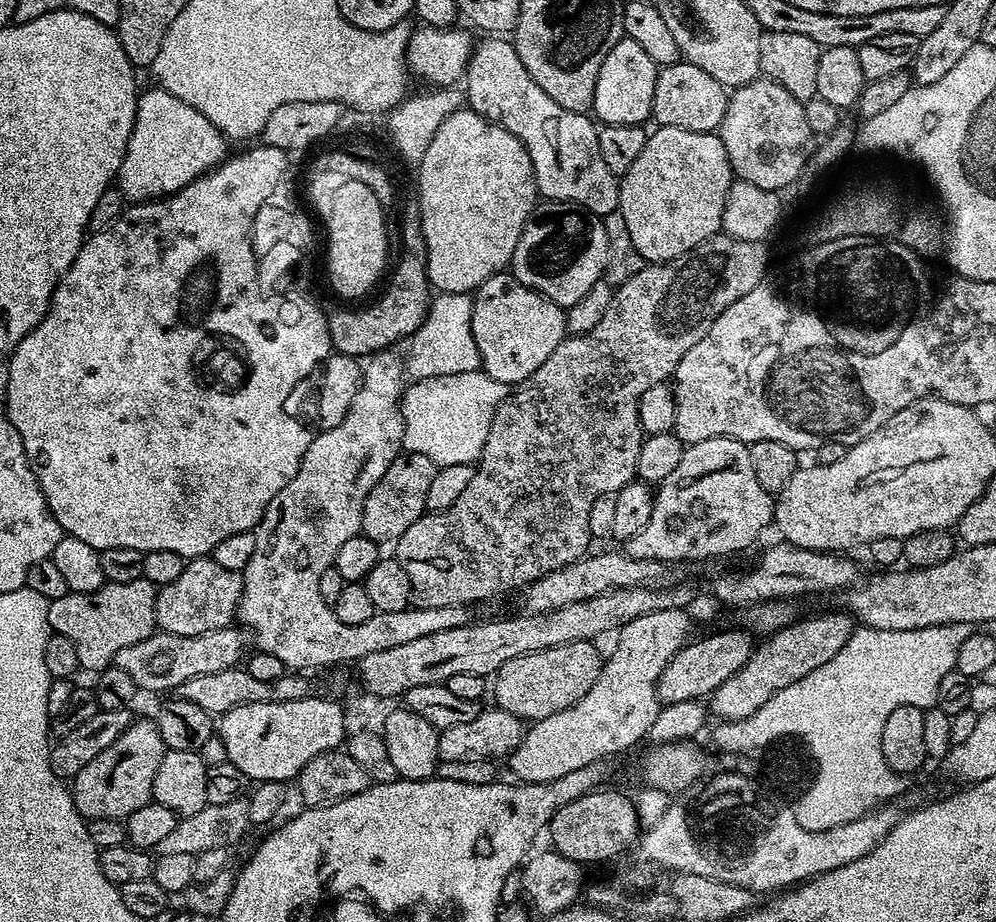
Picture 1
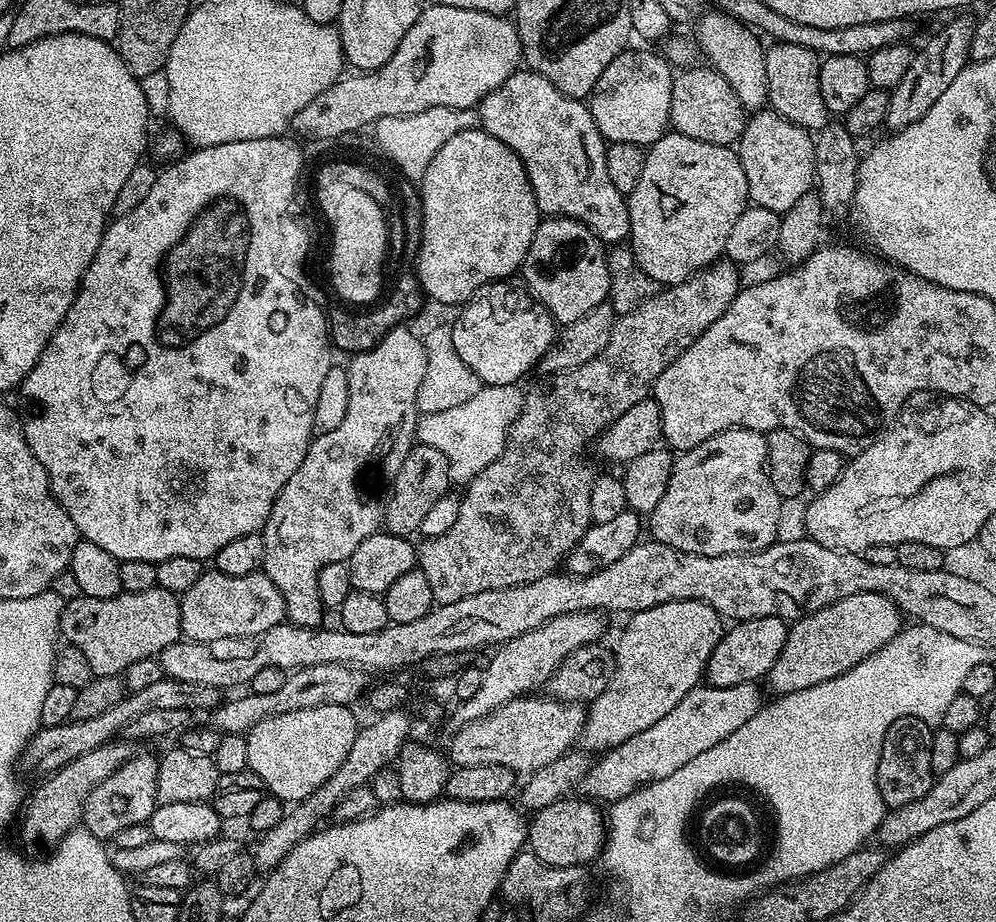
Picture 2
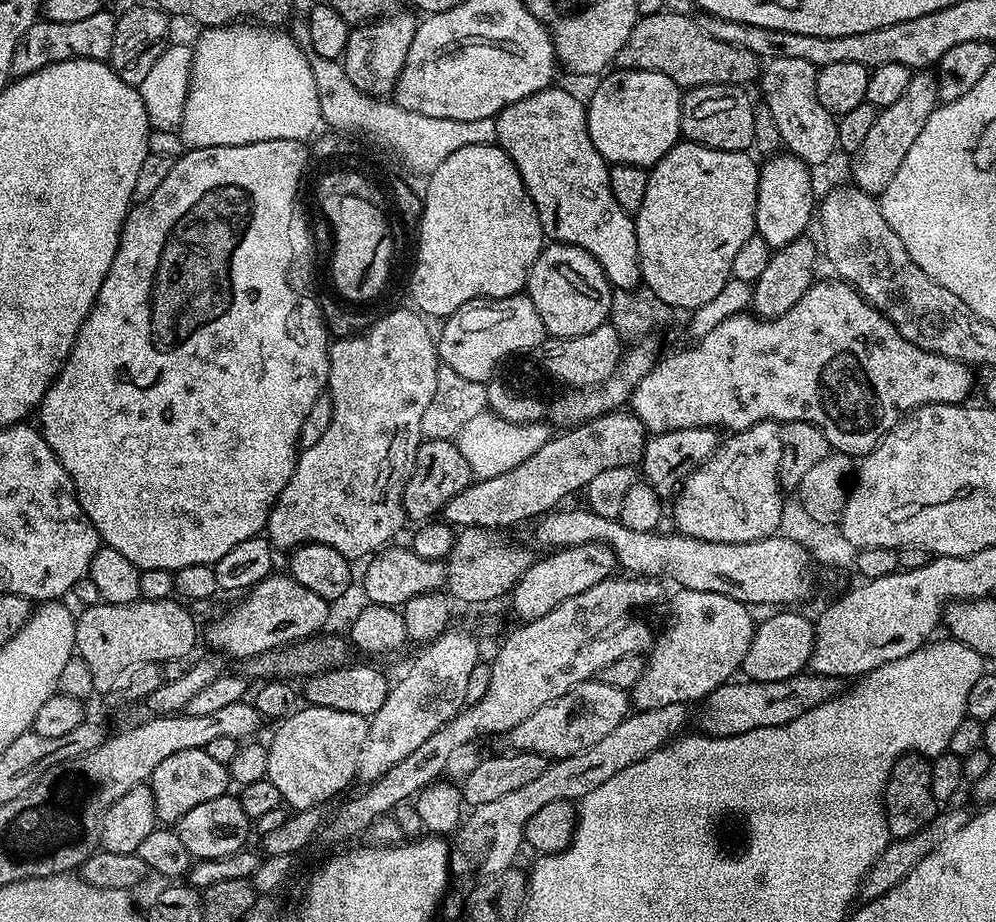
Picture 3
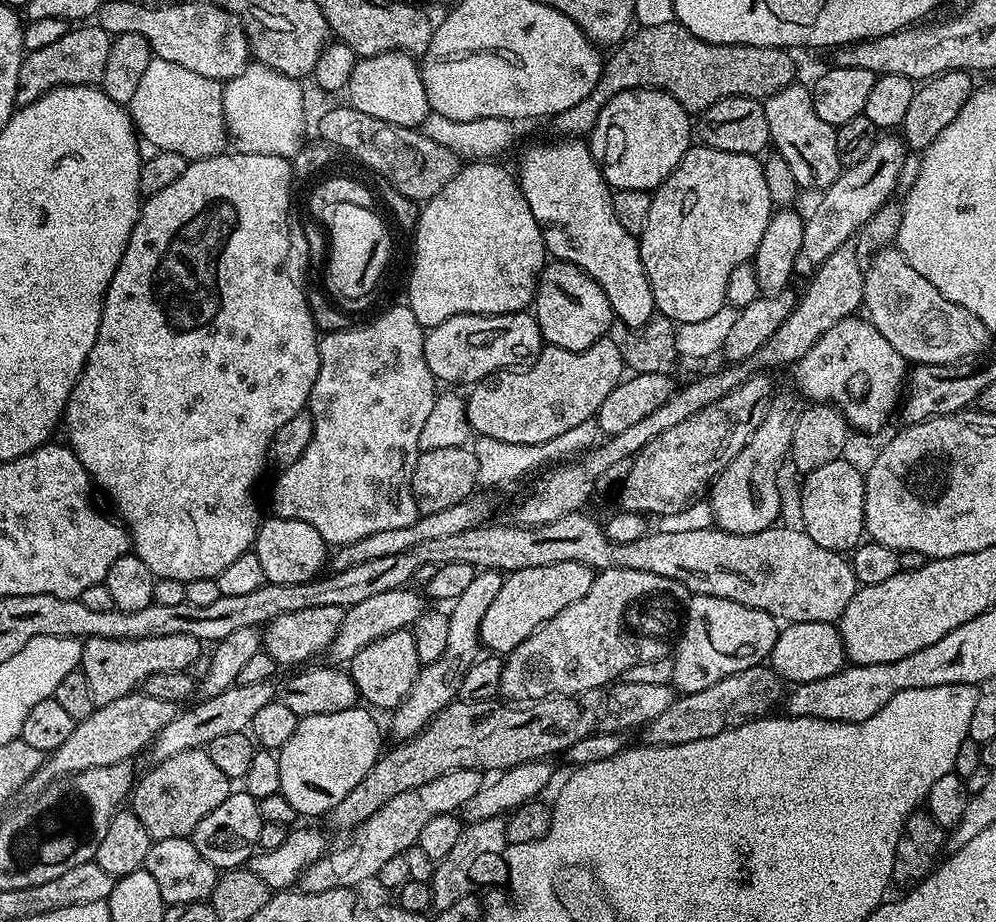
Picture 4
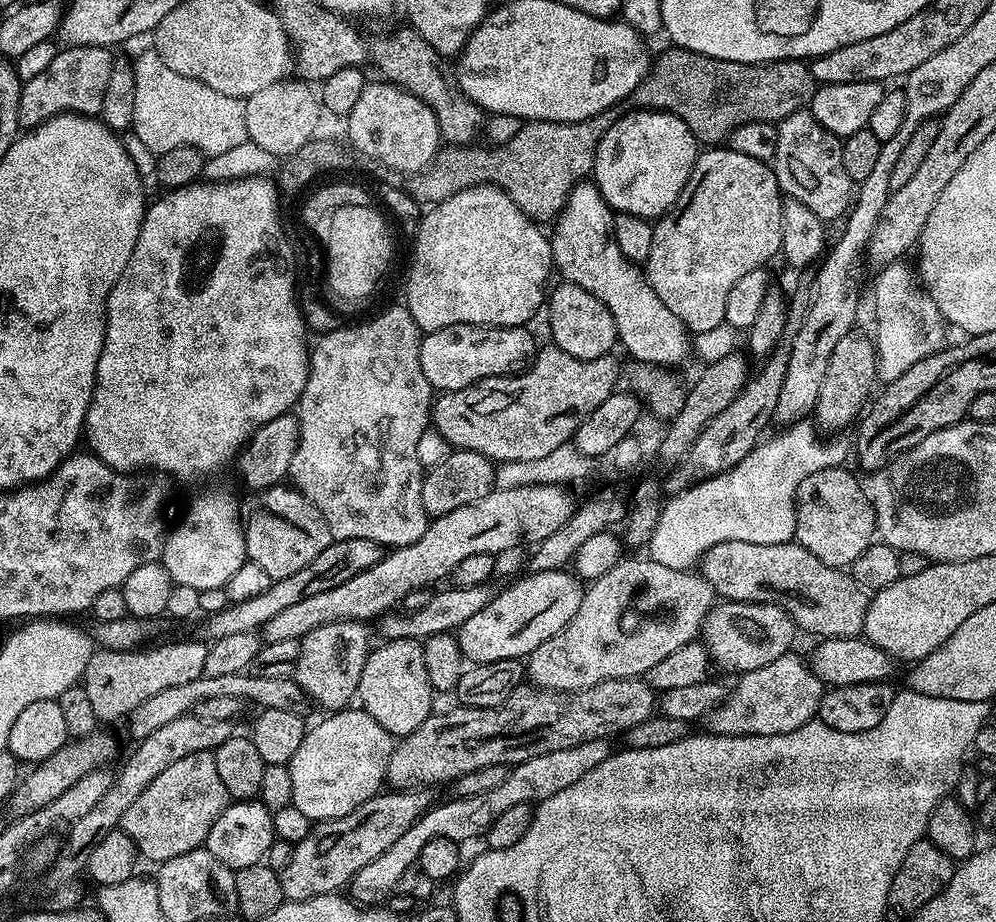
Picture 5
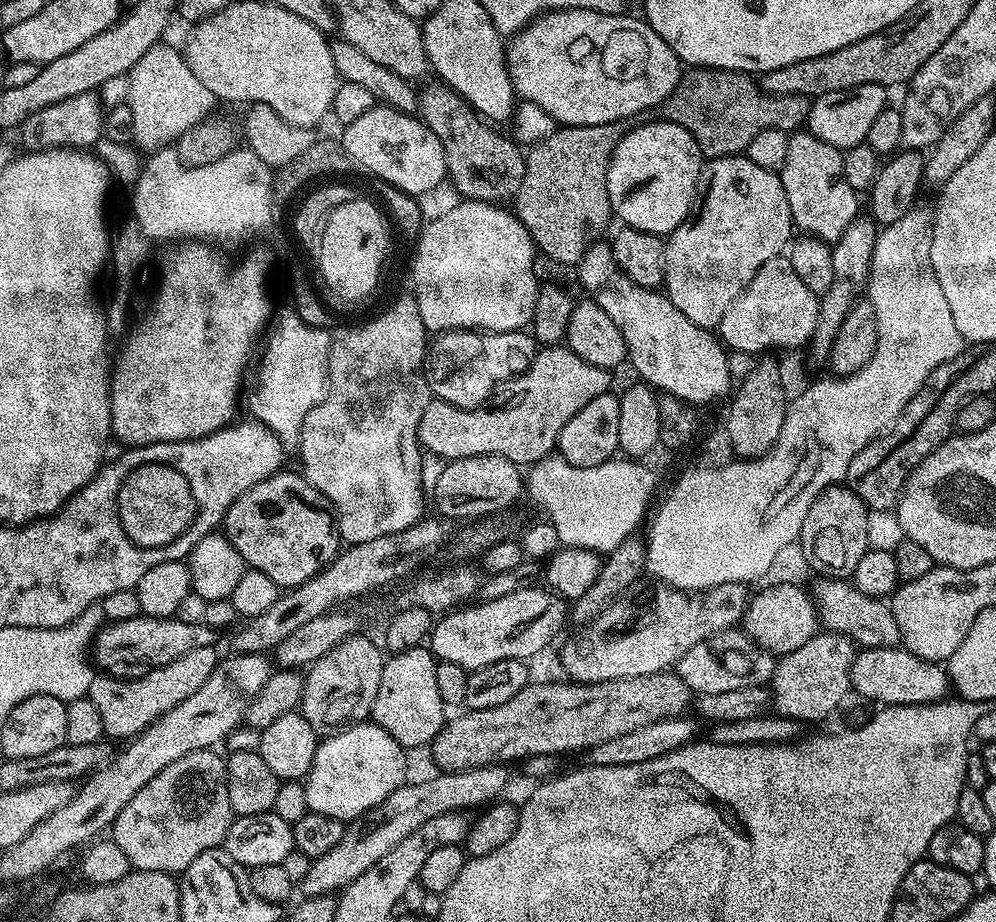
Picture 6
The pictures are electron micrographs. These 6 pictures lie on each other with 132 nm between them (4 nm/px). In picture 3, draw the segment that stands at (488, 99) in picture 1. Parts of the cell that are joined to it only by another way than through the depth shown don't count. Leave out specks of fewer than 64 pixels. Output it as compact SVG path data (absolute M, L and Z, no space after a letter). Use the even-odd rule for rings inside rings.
M549 86L538 90L528 98L522 98L502 109L500 115L495 117L496 139L514 162L522 182L528 188L530 198L538 210L538 218L545 237L558 244L582 246L586 254L594 254L613 289L639 288L642 281L636 221L629 212L622 210L622 206L618 206L614 193L610 191L608 177L610 165L602 158L602 154L598 154L598 150L594 150L594 142L590 142L585 101L579 100L574 93L567 92L564 88L556 87Z

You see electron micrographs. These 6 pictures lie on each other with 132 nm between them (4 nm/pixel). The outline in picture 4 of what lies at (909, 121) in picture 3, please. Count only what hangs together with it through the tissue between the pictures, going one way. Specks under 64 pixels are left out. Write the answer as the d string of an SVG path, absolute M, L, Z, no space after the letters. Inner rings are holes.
M881 135L862 162L844 168L840 177L819 193L820 201L812 213L807 213L802 230L802 250L798 250L796 259L796 272L799 275L811 277L820 264L834 254L834 250L851 240L883 204L893 199L892 191L904 172L904 152L906 145L899 135Z

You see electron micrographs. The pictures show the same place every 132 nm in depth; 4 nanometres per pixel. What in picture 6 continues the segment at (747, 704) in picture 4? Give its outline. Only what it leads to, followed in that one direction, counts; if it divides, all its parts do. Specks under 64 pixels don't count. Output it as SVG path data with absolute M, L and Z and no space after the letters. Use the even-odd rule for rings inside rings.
M820 630L805 644L798 646L798 650L787 652L786 655L779 657L776 672L770 681L770 704L775 715L788 716L791 720L801 722L826 719L843 702L844 695L849 695L852 686L850 670L852 669L852 659L856 657L856 654L857 649L848 637L837 632Z

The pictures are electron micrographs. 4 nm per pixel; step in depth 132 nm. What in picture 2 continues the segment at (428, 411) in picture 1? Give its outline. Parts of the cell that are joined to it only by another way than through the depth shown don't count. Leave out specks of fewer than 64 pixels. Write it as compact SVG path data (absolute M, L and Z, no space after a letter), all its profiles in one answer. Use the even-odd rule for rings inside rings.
M519 383L482 386L470 402L462 402L450 410L438 410L438 414L419 417L416 425L419 443L434 446L434 450L443 454L448 463L448 475L455 483L457 480L460 486L467 485L502 454L508 432L518 414L522 414L525 393L520 392L520 387Z

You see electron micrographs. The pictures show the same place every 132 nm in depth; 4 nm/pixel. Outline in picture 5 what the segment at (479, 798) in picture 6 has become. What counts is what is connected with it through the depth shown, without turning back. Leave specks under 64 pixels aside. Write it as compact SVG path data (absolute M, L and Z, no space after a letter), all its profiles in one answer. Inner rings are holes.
M384 790L371 796L369 800L362 802L362 806L350 810L350 814L346 814L342 818L319 821L313 827L312 832L306 834L306 838L302 838L302 842L295 844L286 866L279 869L285 901L318 898L318 894L340 892L343 889L343 884L344 887L351 885L354 874L358 874L358 870L362 870L362 866L374 862L374 858L378 858L378 854L386 851L397 838L402 838L402 834L406 834L406 830L410 830L410 826L414 826L414 822L419 816L428 811L434 800L432 794L428 790Z

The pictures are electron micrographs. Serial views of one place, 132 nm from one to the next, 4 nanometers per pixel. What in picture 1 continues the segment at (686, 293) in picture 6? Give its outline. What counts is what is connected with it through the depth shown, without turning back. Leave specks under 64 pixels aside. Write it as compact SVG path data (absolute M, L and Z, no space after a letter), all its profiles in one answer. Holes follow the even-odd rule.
M678 126L657 127L649 131L646 146L642 146L642 154L638 154L638 159L630 165L630 170L619 177L618 210L622 218L626 218L634 250L638 250L638 254L642 254L647 263L661 264L694 250L694 246L717 235L721 231L722 210L733 179L726 146L722 146L716 132L678 130Z

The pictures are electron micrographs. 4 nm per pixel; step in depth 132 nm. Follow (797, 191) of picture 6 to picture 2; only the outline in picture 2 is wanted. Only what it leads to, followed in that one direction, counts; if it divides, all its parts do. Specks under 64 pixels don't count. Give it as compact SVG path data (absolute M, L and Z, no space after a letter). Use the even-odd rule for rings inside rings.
M769 43L764 50L766 58L766 82L768 83L768 104L771 111L782 114L790 122L802 126L813 134L830 123L830 113L818 86L821 57L806 46Z

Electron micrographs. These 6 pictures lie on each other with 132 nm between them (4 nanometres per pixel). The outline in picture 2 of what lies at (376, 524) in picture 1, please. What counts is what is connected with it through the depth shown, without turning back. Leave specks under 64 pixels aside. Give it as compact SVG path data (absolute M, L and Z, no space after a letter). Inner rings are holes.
M413 443L412 449L406 454L400 469L394 473L387 489L383 527L396 536L411 537L419 533L422 517L432 509L434 502L438 502L438 498L449 495L448 484L450 485L448 463L443 454L434 450L434 446Z

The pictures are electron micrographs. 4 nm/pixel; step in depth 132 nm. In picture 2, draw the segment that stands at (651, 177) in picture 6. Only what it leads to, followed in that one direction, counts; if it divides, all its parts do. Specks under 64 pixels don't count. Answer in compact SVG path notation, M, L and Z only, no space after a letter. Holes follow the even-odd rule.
M629 47L606 70L594 86L590 97L592 117L601 136L608 142L634 142L651 146L669 131L670 90L674 75L673 65L659 51Z

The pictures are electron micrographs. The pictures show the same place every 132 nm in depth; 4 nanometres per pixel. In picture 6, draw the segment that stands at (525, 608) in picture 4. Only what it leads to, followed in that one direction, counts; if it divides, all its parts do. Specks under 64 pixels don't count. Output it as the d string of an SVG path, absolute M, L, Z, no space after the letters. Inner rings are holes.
M541 588L518 590L518 594L506 594L506 598L476 602L441 615L430 633L432 655L437 661L454 662L454 666L469 670L485 668L499 660L527 661L528 656L538 655L563 626L564 616L566 620L565 601L555 592Z

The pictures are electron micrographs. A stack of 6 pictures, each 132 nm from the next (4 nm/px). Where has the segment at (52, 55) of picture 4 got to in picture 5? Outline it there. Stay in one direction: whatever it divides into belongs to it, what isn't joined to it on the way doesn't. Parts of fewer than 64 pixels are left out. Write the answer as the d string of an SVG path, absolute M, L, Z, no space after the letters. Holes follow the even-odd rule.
M64 46L57 51L54 62L42 74L23 81L18 102L18 122L21 129L37 128L42 122L63 112L77 112L80 116L99 117L102 97L110 78L114 52L102 46Z

